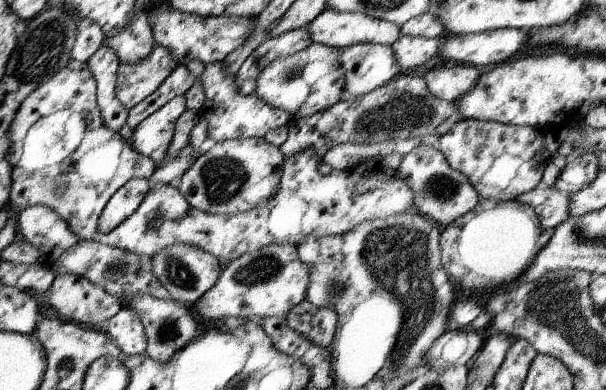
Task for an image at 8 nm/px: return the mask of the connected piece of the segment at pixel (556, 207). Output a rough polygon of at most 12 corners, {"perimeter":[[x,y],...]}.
{"perimeter":[[541,185],[516,201],[535,209],[543,229],[568,219],[571,195]]}

